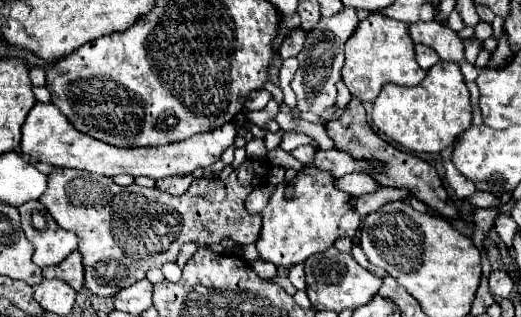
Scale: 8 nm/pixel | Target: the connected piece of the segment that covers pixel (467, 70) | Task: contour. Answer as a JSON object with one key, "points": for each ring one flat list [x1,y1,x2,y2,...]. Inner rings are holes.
{"points":[[466,60,459,61,458,64,460,66,463,76,465,77,466,82,475,81,483,69,488,69,487,67,478,69,475,66,468,63]]}

